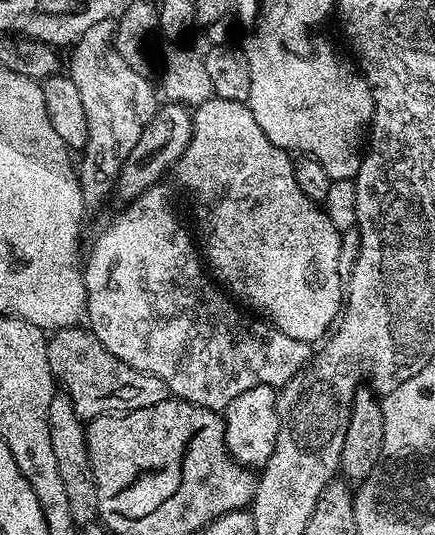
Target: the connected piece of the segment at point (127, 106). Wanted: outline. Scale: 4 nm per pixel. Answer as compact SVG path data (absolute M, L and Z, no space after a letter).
M112 19L95 22L95 26L72 45L69 60L67 56L67 75L75 82L83 97L83 110L87 110L89 141L83 149L85 157L79 160L79 179L81 193L89 206L103 203L105 195L114 191L114 181L125 165L127 154L135 150L143 126L151 122L159 107L158 93L154 85L153 88L149 85L150 77L140 76L123 62L119 50L113 45L114 31Z

